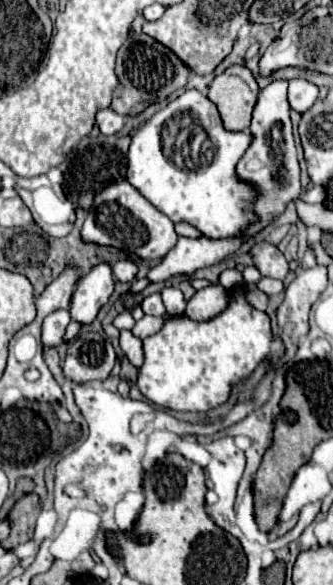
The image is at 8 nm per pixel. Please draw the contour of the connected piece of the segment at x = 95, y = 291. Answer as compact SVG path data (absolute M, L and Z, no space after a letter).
M95 265L83 281L77 281L77 289L71 299L71 319L89 325L95 321L99 309L109 301L113 293L113 273L109 265Z

